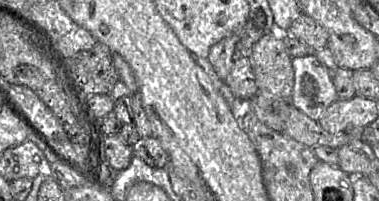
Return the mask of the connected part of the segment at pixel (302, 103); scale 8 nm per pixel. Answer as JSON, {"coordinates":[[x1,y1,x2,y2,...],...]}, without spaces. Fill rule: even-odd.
{"coordinates":[[313,54,292,58,294,87,292,104,312,120,318,121,337,99,332,77]]}

